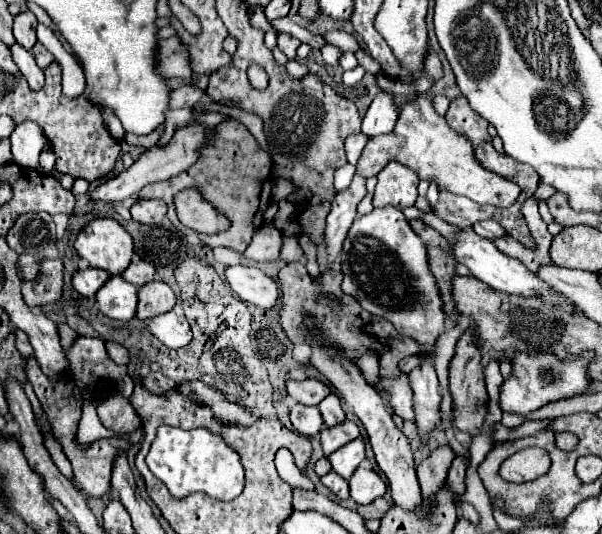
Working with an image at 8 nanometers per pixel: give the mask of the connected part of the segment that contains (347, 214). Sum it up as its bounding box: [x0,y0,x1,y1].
[323,176,367,270]

